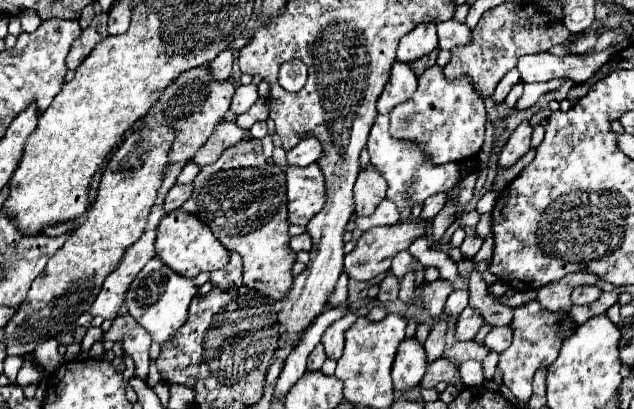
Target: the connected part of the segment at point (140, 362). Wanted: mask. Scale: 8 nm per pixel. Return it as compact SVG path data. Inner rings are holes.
M119 315L117 319L113 319L113 325L107 333L103 333L100 341L97 341L90 349L92 358L101 359L104 353L104 341L123 341L123 351L127 355L133 357L135 361L135 377L145 381L147 373L149 373L149 345L151 345L151 337L147 335L147 331L143 331L143 327L139 327L135 323L135 319L131 319L131 315Z

